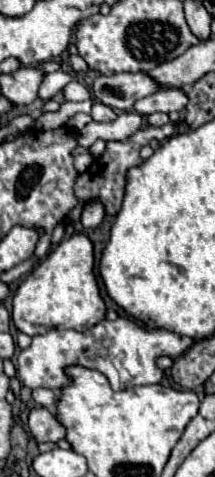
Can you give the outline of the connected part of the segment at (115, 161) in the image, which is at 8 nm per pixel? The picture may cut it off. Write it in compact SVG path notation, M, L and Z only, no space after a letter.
M169 122L169 124L161 126L161 128L149 126L149 130L139 130L139 132L137 132L135 136L131 136L127 142L107 142L107 150L103 152L103 156L95 158L95 160L91 162L89 170L85 170L85 172L77 178L75 194L77 194L77 198L81 200L81 204L79 204L75 210L69 212L69 216L65 218L65 222L73 224L73 222L79 218L83 204L87 204L87 202L91 202L91 200L97 200L97 198L105 204L105 210L107 210L109 216L117 214L117 210L121 208L121 202L123 202L123 194L125 194L129 170L131 170L133 166L141 166L141 164L143 164L143 160L141 160L141 156L139 156L141 148L143 148L145 144L149 144L153 138L157 138L157 140L167 140L167 138L171 138L171 136L175 134L175 130L177 130L177 124L175 124L175 122Z

